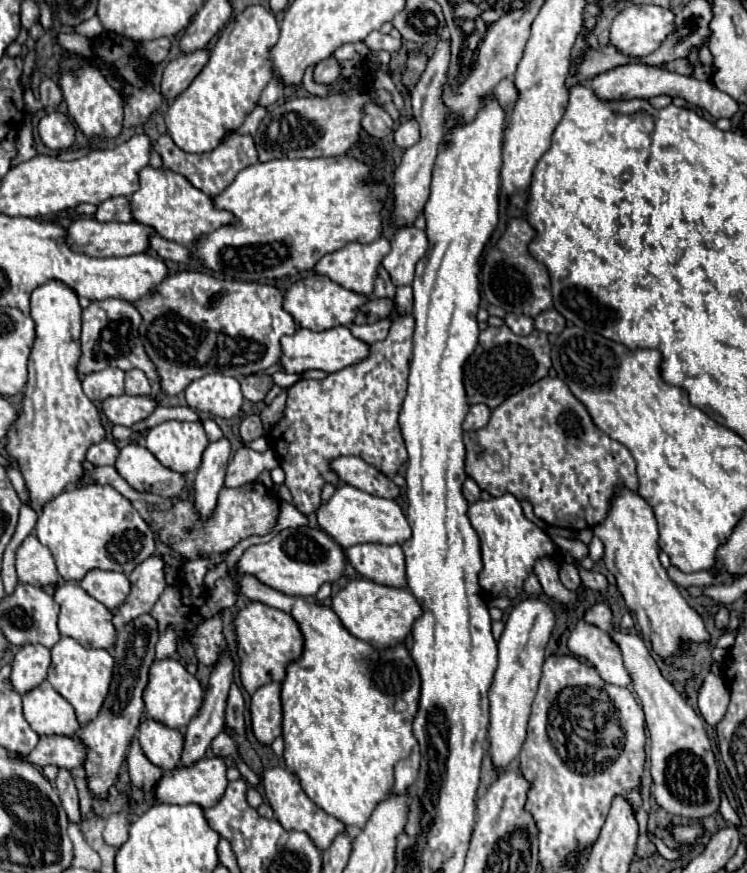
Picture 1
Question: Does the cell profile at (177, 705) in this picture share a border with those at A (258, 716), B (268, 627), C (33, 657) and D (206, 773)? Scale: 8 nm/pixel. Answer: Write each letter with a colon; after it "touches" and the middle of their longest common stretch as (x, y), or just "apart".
A: apart
B: apart
C: apart
D: apart

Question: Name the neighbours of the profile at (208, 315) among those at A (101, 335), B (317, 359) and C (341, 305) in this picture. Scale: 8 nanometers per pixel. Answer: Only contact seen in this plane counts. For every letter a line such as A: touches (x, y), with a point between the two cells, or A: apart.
A: touches (142, 343)
B: touches (281, 338)
C: touches (288, 312)

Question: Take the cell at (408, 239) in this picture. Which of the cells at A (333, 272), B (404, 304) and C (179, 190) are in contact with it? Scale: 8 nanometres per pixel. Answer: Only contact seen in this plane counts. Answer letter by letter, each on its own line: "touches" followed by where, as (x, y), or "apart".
A: touches (386, 253)
B: touches (404, 285)
C: apart

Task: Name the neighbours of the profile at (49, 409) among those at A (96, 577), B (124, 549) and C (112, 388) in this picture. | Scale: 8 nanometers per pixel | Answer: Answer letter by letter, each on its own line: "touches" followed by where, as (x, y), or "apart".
A: apart
B: touches (54, 497)
C: touches (86, 394)

